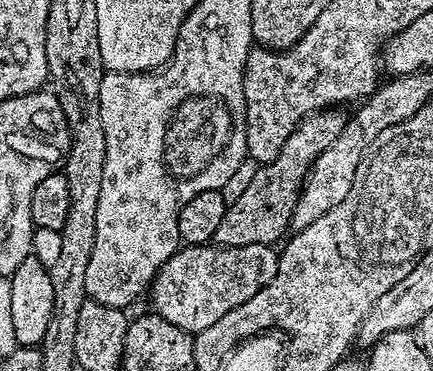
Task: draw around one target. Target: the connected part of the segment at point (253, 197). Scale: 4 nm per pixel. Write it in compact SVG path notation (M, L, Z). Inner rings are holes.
M337 107L322 109L297 125L295 131L287 137L283 148L269 164L260 165L241 193L234 196L214 235L218 245L238 249L245 246L278 244L290 228L293 220L295 203L301 194L302 183L309 174L315 159L335 143L348 121L344 110Z

